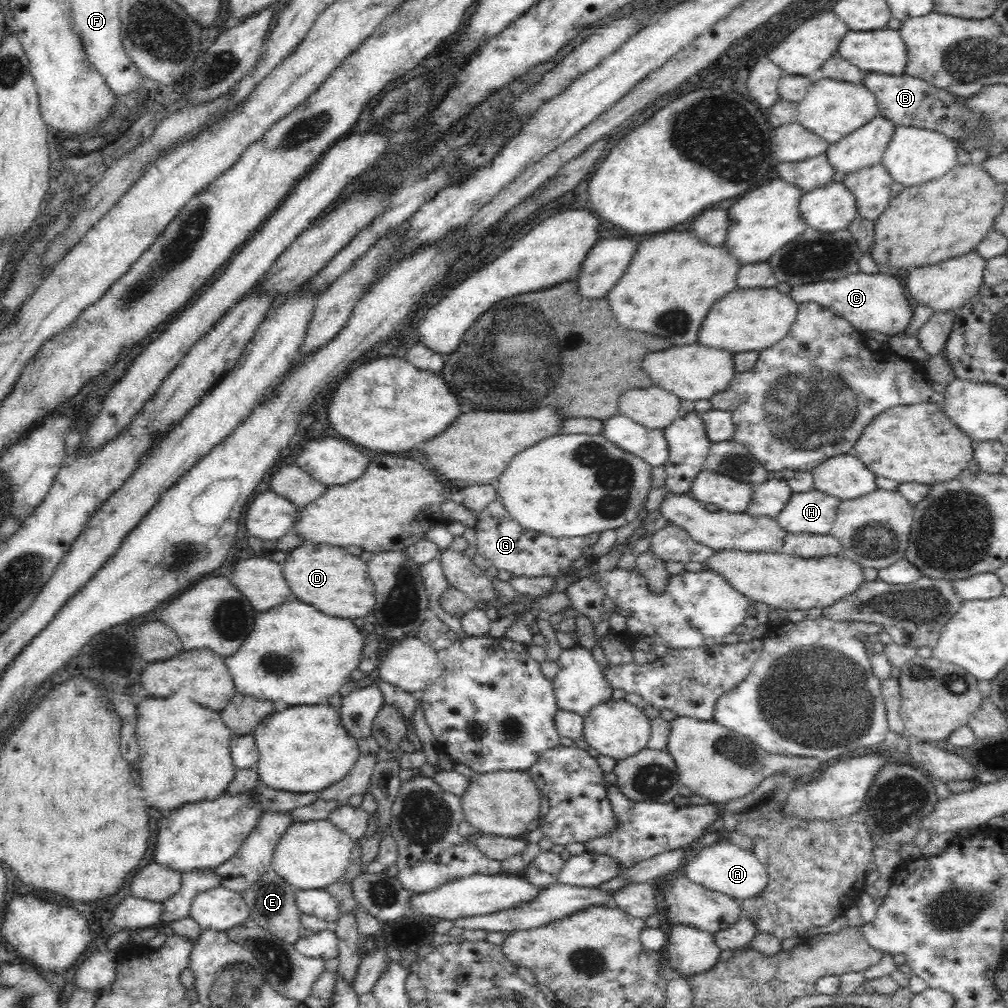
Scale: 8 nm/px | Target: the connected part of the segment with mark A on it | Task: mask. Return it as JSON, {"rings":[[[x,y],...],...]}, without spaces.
{"rings":[[[720,839],[702,848],[691,860],[684,863],[685,875],[692,882],[715,892],[722,892],[739,901],[760,896],[768,884],[769,876],[764,863],[760,862],[752,851],[739,848],[728,840]]]}

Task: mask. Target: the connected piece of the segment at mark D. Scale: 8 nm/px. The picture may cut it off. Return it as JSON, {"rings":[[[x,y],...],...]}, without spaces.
{"rings":[[[307,541],[296,546],[282,565],[282,572],[294,598],[314,606],[327,616],[362,620],[374,612],[375,590],[367,563],[348,553],[345,547],[314,544]]]}

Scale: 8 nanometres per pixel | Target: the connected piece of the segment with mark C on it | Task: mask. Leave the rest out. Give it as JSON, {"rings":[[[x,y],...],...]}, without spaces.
{"rings":[[[860,271],[844,278],[801,284],[792,287],[789,295],[794,302],[818,303],[829,308],[832,313],[845,318],[856,330],[882,332],[888,336],[902,334],[913,313],[910,300],[904,295],[902,280],[886,273],[864,274]]]}

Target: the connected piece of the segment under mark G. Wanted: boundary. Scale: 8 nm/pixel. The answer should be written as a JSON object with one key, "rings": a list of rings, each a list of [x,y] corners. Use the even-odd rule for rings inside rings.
{"rings":[[[500,500],[492,501],[477,516],[475,524],[477,552],[491,561],[497,570],[508,570],[512,576],[561,577],[562,572],[572,568],[572,561],[582,557],[584,548],[592,546],[599,538],[592,533],[581,537],[554,538],[546,533],[534,532],[520,526],[504,508]]]}

